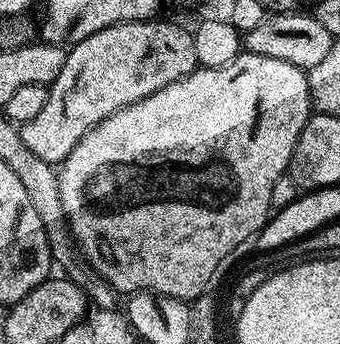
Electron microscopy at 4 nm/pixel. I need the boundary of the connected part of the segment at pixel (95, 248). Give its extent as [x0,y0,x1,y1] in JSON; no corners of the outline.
[57,51,313,302]

